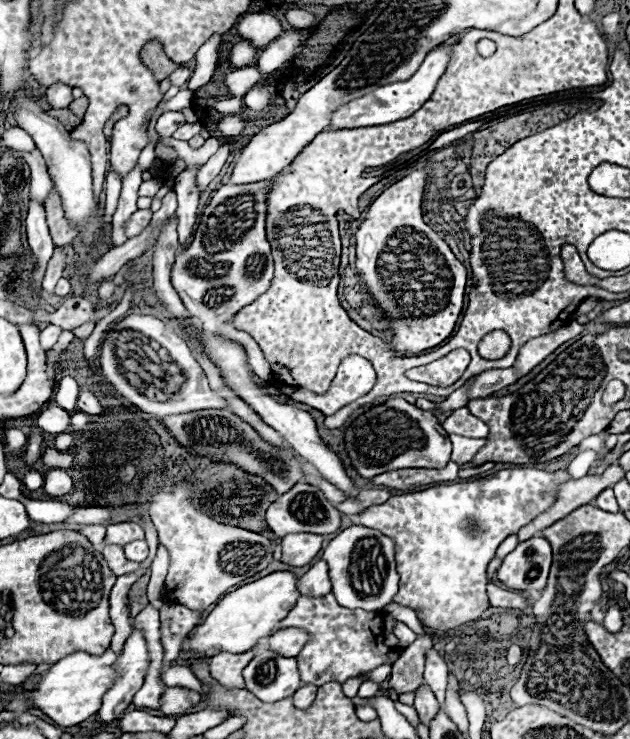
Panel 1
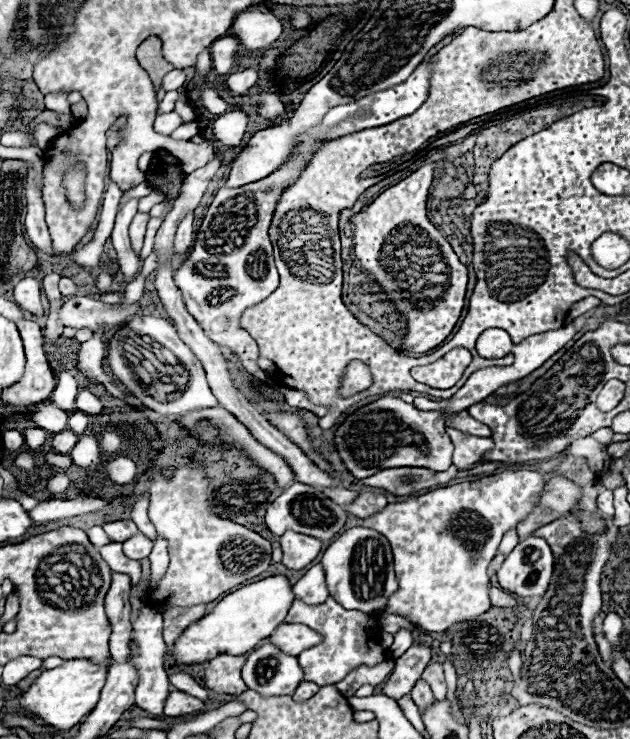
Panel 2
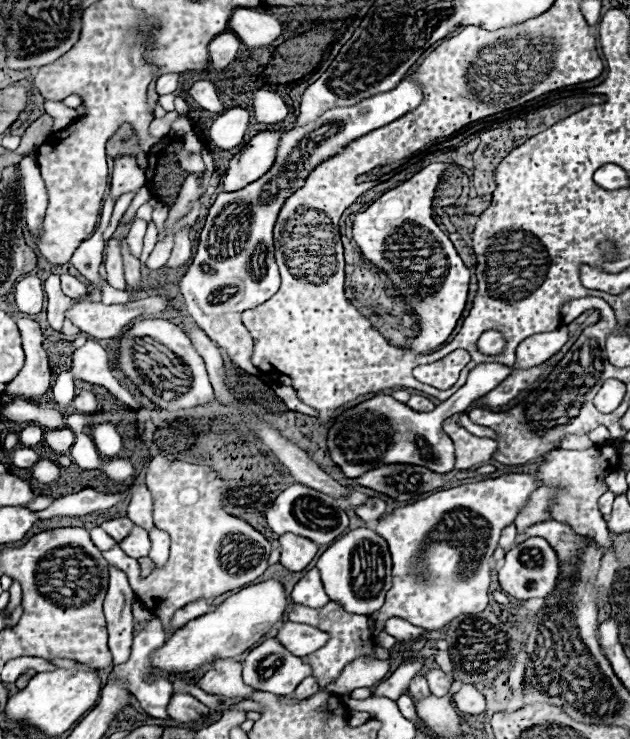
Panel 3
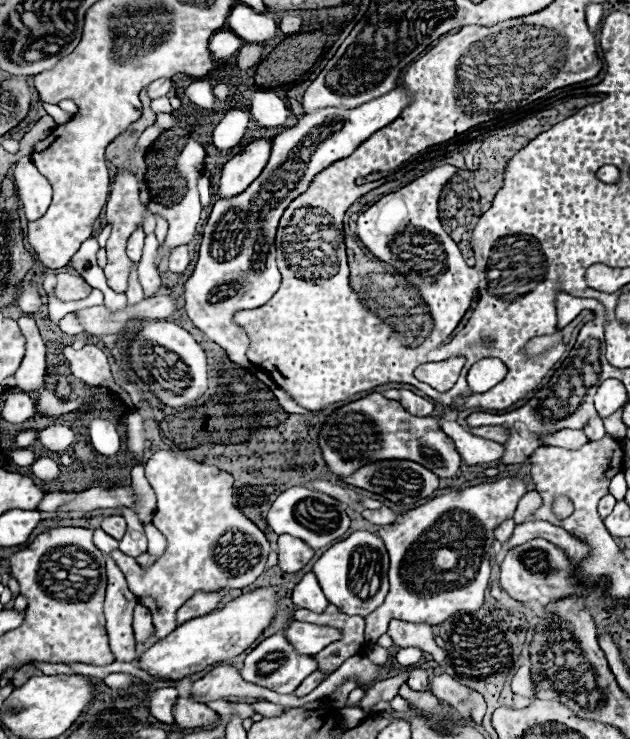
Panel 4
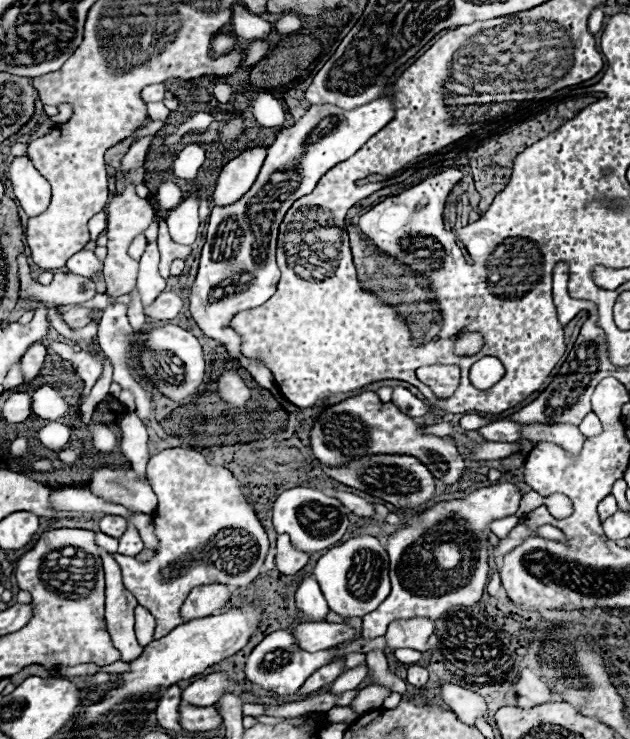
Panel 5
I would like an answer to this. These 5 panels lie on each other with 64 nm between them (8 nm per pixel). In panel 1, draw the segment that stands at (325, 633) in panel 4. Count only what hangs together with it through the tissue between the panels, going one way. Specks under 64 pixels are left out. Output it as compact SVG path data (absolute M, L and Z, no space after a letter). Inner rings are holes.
M280 628L268 636L268 648L282 656L298 656L300 648L310 642L310 634L302 628Z

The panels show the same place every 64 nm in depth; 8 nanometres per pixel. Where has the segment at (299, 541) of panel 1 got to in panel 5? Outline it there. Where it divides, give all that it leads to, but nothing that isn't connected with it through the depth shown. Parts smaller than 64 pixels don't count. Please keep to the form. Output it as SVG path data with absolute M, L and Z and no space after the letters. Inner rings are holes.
M280 534L278 536L278 554L276 554L276 570L290 576L290 574L296 574L298 570L302 570L310 558L310 554L306 552L300 552L296 550L292 544L290 544L290 538Z

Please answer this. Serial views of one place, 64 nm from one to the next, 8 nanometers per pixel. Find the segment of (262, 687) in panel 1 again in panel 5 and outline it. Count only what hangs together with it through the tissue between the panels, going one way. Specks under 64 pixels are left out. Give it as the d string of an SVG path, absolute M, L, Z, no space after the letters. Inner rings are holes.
M276 630L272 634L268 634L248 656L246 660L246 678L254 684L258 684L264 690L270 690L274 694L280 696L292 696L298 692L298 688L306 682L306 678L316 672L318 668L322 668L324 664L328 664L330 660L334 660L340 654L350 654L350 652L360 652L360 654L368 654L370 650L376 648L384 648L384 640L382 638L358 638L356 642L346 644L340 650L320 650L320 652L304 652L298 648L296 638L290 630Z

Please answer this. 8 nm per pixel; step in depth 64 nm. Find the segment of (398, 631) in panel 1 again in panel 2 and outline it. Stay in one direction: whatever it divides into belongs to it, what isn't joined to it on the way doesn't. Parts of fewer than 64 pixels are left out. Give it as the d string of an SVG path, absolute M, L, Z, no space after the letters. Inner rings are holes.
M402 630L402 632L398 632L396 636L394 636L396 640L394 640L394 644L390 646L390 658L392 660L396 660L396 658L400 658L410 646L412 646L412 642L414 642L414 636L412 636L412 632L408 632L408 630Z

